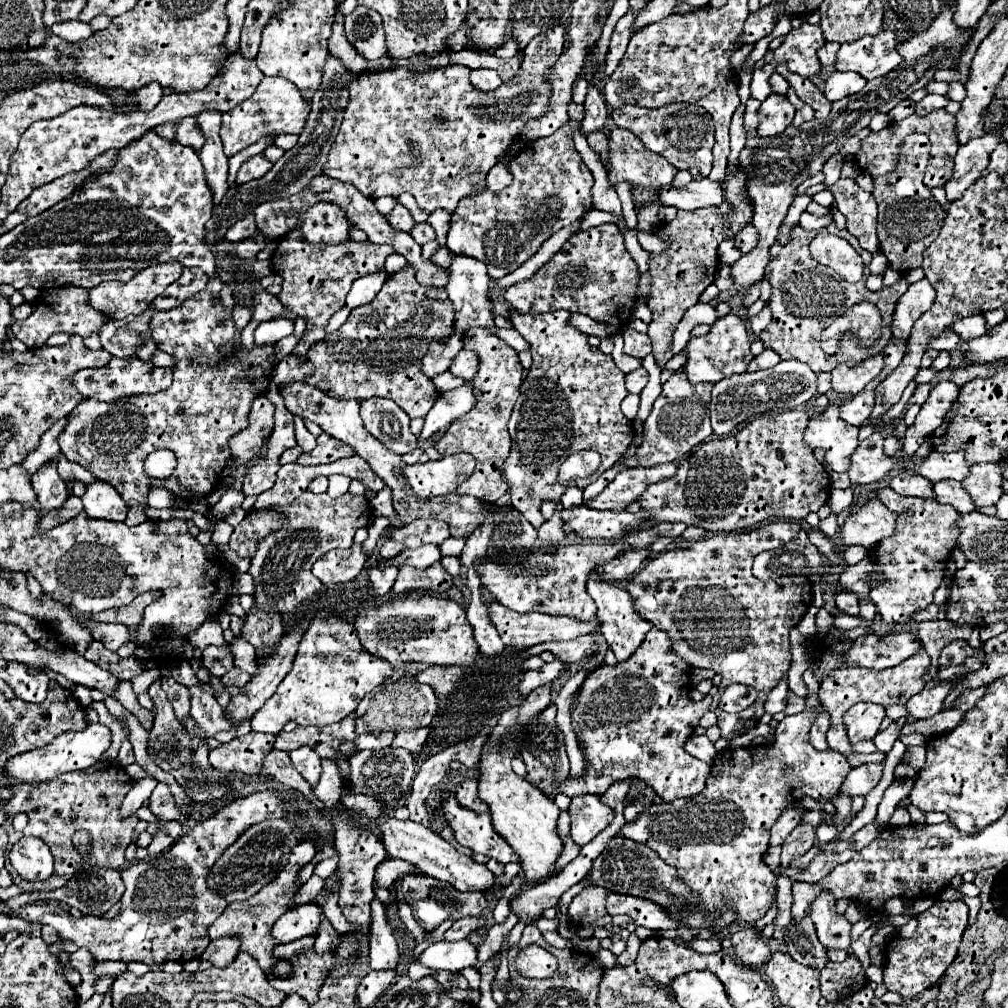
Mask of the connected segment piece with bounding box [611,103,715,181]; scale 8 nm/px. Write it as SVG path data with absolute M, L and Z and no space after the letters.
M669 103L659 109L643 109L643 107L623 107L623 111L611 113L615 125L633 131L649 151L663 155L677 169L687 169L693 179L705 179L711 171L711 149L715 141L713 119L703 107L695 107L691 103Z

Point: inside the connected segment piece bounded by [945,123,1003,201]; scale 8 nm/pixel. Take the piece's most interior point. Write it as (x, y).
(973, 156)

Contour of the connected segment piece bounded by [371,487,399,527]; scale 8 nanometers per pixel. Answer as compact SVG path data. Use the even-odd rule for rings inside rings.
M385 487L381 493L377 493L375 499L371 499L371 509L373 509L373 515L387 517L395 527L399 527L399 515L395 513L395 509L391 505L391 489L389 487Z

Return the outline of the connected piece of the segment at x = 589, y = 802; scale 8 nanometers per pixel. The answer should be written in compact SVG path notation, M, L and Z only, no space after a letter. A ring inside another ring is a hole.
M581 795L571 799L571 839L577 847L583 847L595 839L613 819L613 811L601 803L599 795Z

